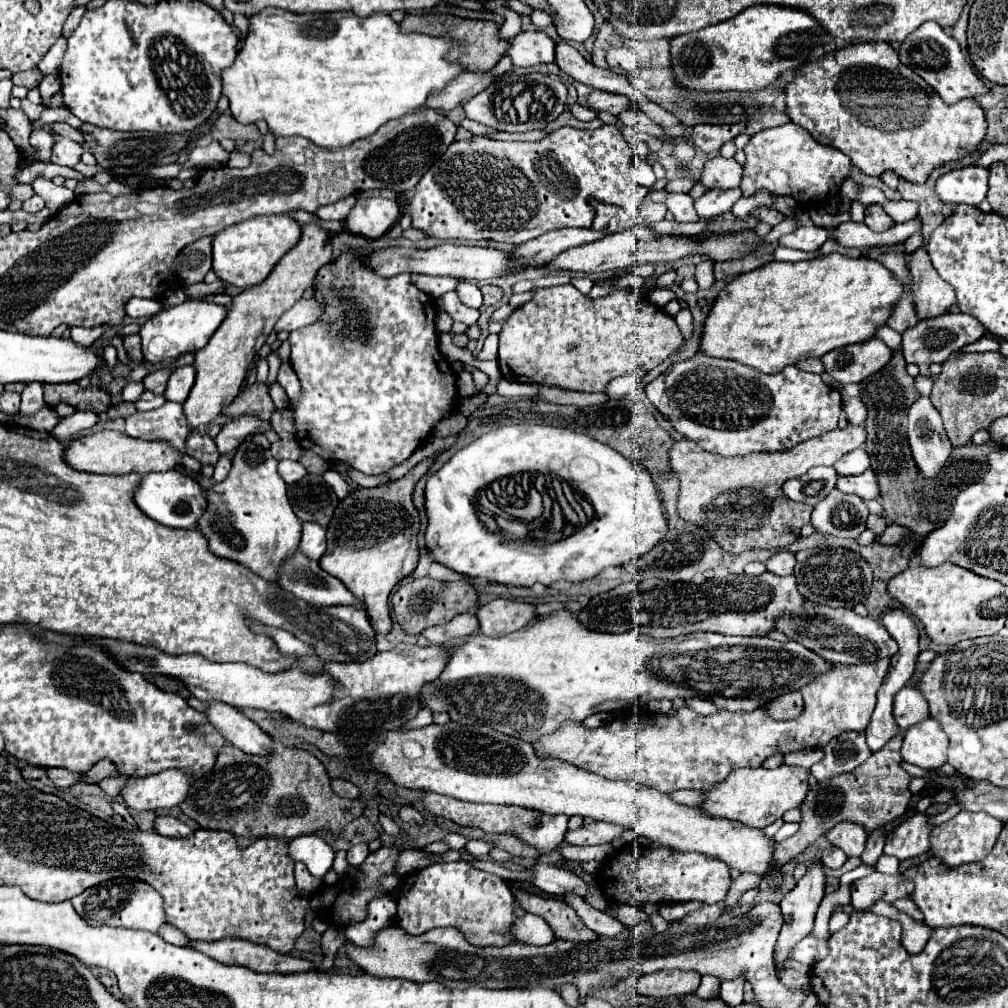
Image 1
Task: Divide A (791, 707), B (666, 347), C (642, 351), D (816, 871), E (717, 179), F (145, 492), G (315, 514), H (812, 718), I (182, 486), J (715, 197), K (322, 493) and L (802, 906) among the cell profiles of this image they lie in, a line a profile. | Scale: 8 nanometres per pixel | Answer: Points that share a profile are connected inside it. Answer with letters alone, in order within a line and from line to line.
A
B C
D L
E
F I
G K
H
J

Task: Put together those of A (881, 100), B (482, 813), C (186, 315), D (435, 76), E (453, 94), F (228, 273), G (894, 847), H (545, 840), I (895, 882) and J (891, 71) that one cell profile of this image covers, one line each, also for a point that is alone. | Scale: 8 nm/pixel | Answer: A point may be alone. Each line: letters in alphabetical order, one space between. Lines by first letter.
A J
B H
C
D
E
F
G
I

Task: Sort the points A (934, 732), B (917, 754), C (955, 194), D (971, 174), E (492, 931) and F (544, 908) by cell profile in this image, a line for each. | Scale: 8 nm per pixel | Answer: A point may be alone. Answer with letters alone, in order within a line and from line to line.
A B
C D
E
F

